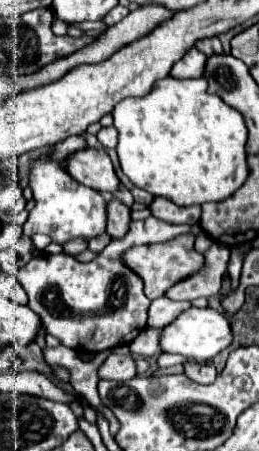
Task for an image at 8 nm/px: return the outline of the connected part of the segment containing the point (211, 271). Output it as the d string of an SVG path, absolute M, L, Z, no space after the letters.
M213 242L213 246L203 254L205 256L205 264L199 270L199 274L191 274L187 278L183 278L181 282L177 282L175 286L171 286L165 296L171 300L195 300L195 298L209 298L219 294L221 290L221 280L223 280L223 272L227 268L229 262L229 248L227 246L217 246Z

